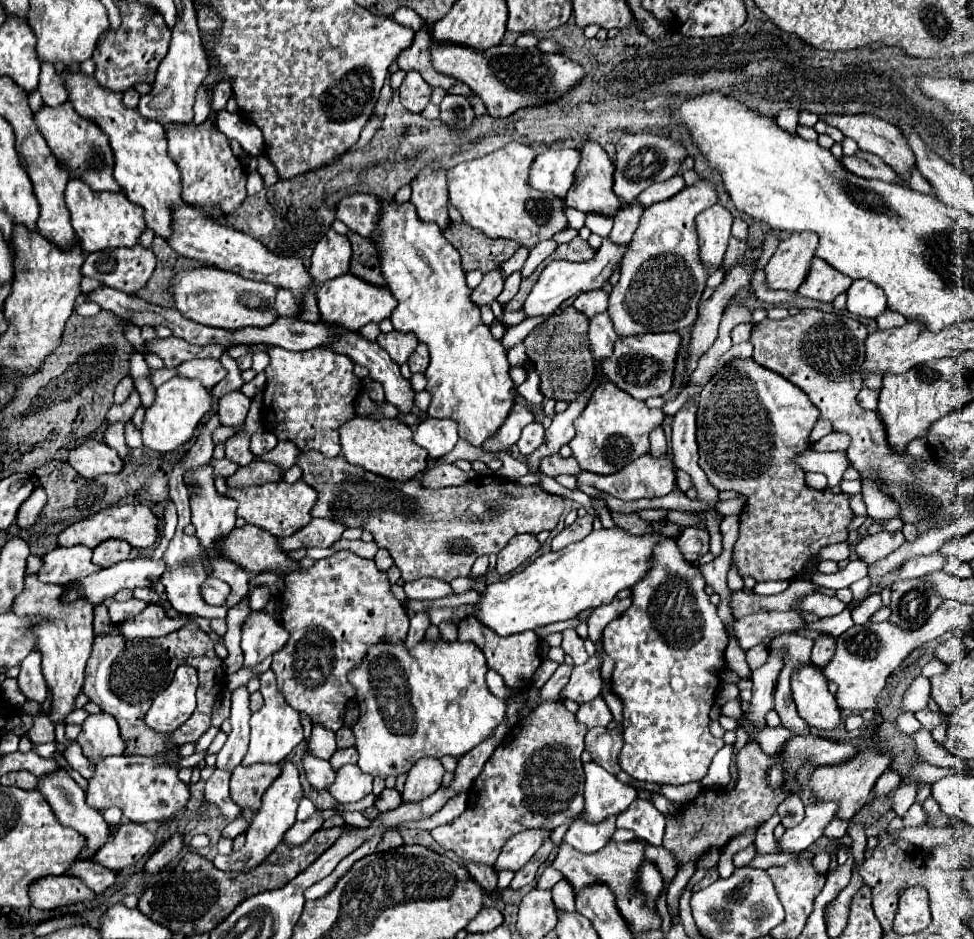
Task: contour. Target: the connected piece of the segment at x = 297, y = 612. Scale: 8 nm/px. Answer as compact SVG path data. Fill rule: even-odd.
M338 551L328 559L316 561L310 569L286 575L284 581L286 591L282 595L282 625L292 637L282 651L274 653L272 671L276 673L278 689L284 693L290 707L310 717L312 725L322 725L336 733L344 725L346 703L354 697L354 687L348 681L350 669L354 669L354 665L366 657L370 645L376 645L378 641L404 643L408 633L408 615L390 591L386 573L378 571L374 561L362 559L352 551Z

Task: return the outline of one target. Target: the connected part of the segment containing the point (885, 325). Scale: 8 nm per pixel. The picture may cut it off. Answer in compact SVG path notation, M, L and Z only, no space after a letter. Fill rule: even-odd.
M888 309L888 311L884 311L882 317L876 319L876 323L878 323L878 329L886 331L886 329L894 329L894 327L906 325L906 317L902 317L900 313L894 313L894 311Z

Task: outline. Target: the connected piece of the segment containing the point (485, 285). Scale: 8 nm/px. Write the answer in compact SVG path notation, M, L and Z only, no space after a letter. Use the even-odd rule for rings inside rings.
M498 269L486 273L484 279L482 279L482 283L472 291L474 305L476 305L476 307L490 305L490 303L502 293L502 285L504 285L504 279L502 279L502 275L498 273Z

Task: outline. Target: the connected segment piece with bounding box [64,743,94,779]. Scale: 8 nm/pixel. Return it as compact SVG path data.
M72 743L70 747L66 747L64 757L66 757L66 761L68 761L84 779L94 777L94 765L82 755L82 749L78 747L78 743Z

